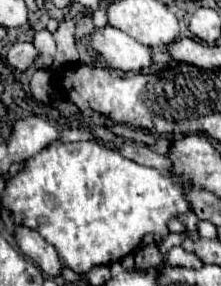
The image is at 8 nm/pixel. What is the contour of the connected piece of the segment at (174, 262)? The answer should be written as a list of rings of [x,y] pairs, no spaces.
[[[172,247],[166,253],[166,265],[198,269],[198,267],[202,267],[202,261],[198,261],[198,257],[194,257],[194,253],[186,253],[182,247]]]

